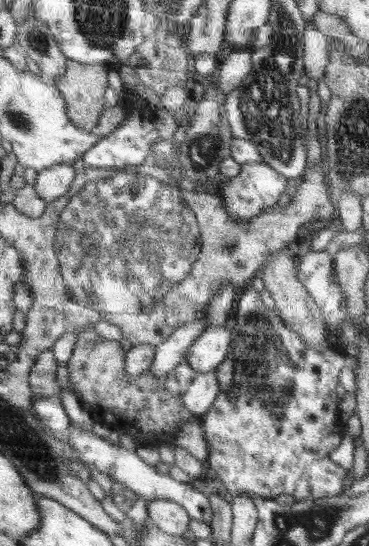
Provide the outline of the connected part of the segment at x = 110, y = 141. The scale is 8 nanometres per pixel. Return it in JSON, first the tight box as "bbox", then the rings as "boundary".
{"bbox":[81,114,159,171],"boundary":[[[127,114],[125,122],[121,122],[121,125],[117,126],[117,129],[113,130],[111,134],[101,137],[97,145],[89,149],[81,157],[81,160],[87,167],[91,166],[111,171],[143,166],[153,156],[153,145],[159,141],[159,134],[153,126],[153,118],[155,118],[155,114],[153,116],[130,116]]]}

